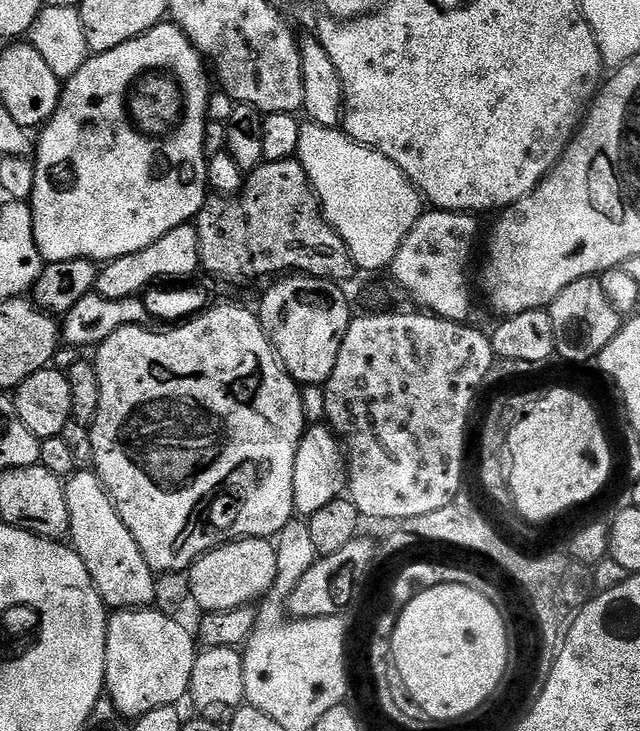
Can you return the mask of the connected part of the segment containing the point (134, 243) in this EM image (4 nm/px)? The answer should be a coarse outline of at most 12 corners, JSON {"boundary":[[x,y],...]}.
{"boundary":[[171,22],[89,55],[34,144],[49,264],[210,195],[208,76]]}

